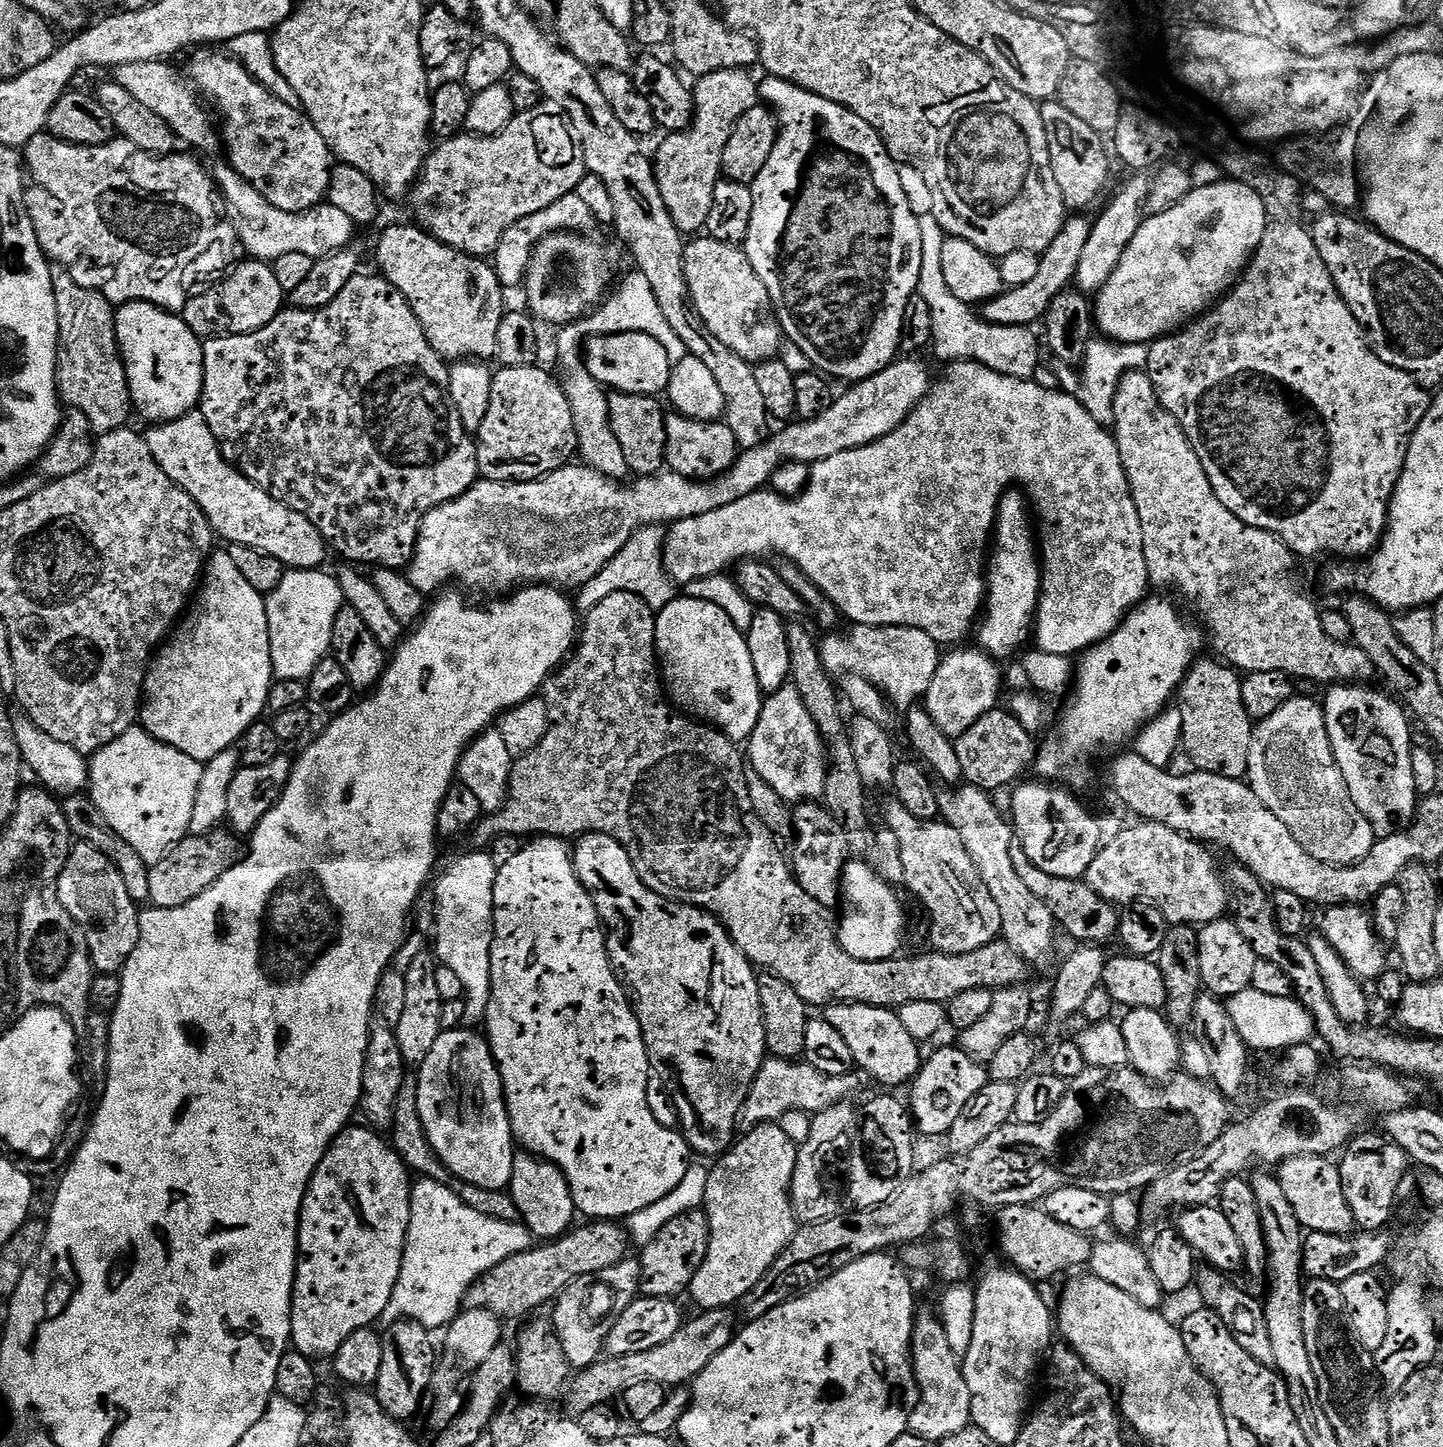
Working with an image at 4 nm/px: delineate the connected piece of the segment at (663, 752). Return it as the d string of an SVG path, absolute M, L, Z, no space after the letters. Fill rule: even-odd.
M620 592L610 594L608 598L590 609L583 617L582 627L578 632L578 639L574 645L574 651L565 659L564 663L556 669L548 678L547 684L542 689L542 699L548 704L550 722L546 738L530 750L530 754L519 757L513 763L510 774L510 786L508 797L502 806L502 810L485 815L480 823L472 829L470 839L475 847L480 850L487 849L492 841L499 836L518 836L528 838L535 834L541 836L555 836L557 838L579 838L590 832L606 834L614 838L626 850L638 878L642 878L644 885L654 894L662 894L667 900L677 900L680 904L689 904L695 908L701 908L715 916L724 925L732 941L742 950L742 954L751 960L757 969L765 973L772 973L786 983L813 1009L823 1010L830 1004L865 1004L866 1006L878 1006L879 1008L891 1008L898 1010L910 1002L934 1002L935 1004L947 1005L949 1000L958 998L962 990L974 990L975 988L1018 988L1027 985L1029 964L1017 954L1015 950L1003 939L997 938L991 944L982 946L973 952L966 954L946 954L935 950L927 950L921 956L908 956L905 960L893 958L890 960L859 960L840 945L838 928L835 923L828 921L829 913L821 908L806 890L797 882L786 856L780 853L781 845L770 830L758 818L754 810L754 802L750 802L750 790L748 789L749 773L746 771L746 760L738 749L737 741L731 740L718 729L704 722L697 722L687 715L681 714L670 703L666 695L665 685L662 683L660 669L656 658L656 612L647 605L637 594Z

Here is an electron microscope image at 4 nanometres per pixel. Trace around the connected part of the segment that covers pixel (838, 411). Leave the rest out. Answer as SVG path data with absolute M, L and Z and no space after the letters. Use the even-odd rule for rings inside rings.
M900 358L888 365L878 374L874 374L870 378L853 383L849 392L844 392L835 397L832 405L828 407L822 414L818 414L813 420L805 420L803 422L792 422L784 428L780 433L769 435L768 440L762 446L757 448L745 448L737 455L735 462L728 471L723 472L721 476L716 476L713 480L698 481L687 480L684 476L679 476L676 472L665 470L659 472L656 476L642 476L633 479L631 482L621 482L604 476L595 469L587 466L581 466L579 463L572 462L567 466L548 472L545 476L541 476L538 480L525 480L523 482L513 482L510 484L503 484L497 480L486 480L483 478L477 479L470 490L466 490L466 494L462 494L458 498L454 498L445 504L439 504L437 508L432 508L424 515L424 520L420 524L420 537L416 543L416 553L412 555L411 561L406 569L408 581L416 587L419 592L425 594L436 594L445 587L444 583L453 576L460 584L465 584L468 588L477 588L480 592L496 592L492 594L508 594L517 586L565 586L564 584L574 584L573 586L583 586L590 582L595 575L599 574L600 569L604 568L612 558L614 558L628 542L631 536L638 531L643 525L663 525L668 526L677 520L685 520L686 518L694 518L706 514L710 510L718 510L722 506L730 506L730 502L738 502L738 498L742 498L746 494L754 494L769 487L770 481L774 473L784 464L806 464L813 465L822 462L826 458L834 458L834 454L842 454L846 450L854 450L861 448L867 444L872 444L875 440L886 438L886 434L890 434L894 430L898 430L898 426L902 426L906 422L909 414L920 405L924 397L930 391L930 380L928 384L928 368L920 361L920 358Z

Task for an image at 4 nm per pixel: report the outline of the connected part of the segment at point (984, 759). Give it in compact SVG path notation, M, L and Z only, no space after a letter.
M1011 711L987 712L978 718L978 722L974 722L974 726L970 726L970 730L966 730L966 734L955 737L956 753L962 765L964 780L971 787L981 788L989 794L996 794L999 788L1007 784L1015 785L1021 779L1019 776L1035 765L1038 744L1032 740L1035 740L1033 733L1027 732Z

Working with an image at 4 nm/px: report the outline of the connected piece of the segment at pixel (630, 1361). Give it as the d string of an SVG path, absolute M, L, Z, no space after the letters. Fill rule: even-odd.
M709 1308L696 1314L700 1316L694 1317L693 1320L691 1317L687 1322L681 1324L678 1334L674 1334L674 1338L670 1338L670 1342L662 1342L662 1346L654 1346L654 1350L646 1350L642 1354L622 1354L611 1358L601 1358L590 1367L579 1369L577 1376L580 1377L576 1376L570 1384L572 1393L568 1396L567 1415L579 1418L582 1414L586 1414L586 1410L594 1410L594 1406L611 1405L613 1402L619 1401L626 1390L646 1382L663 1384L668 1390L691 1385L696 1376L702 1374L702 1370L706 1370L706 1366L710 1366L712 1359L722 1350L726 1350L726 1346L730 1346L730 1342L735 1338L738 1323L736 1324L734 1313L732 1308Z

